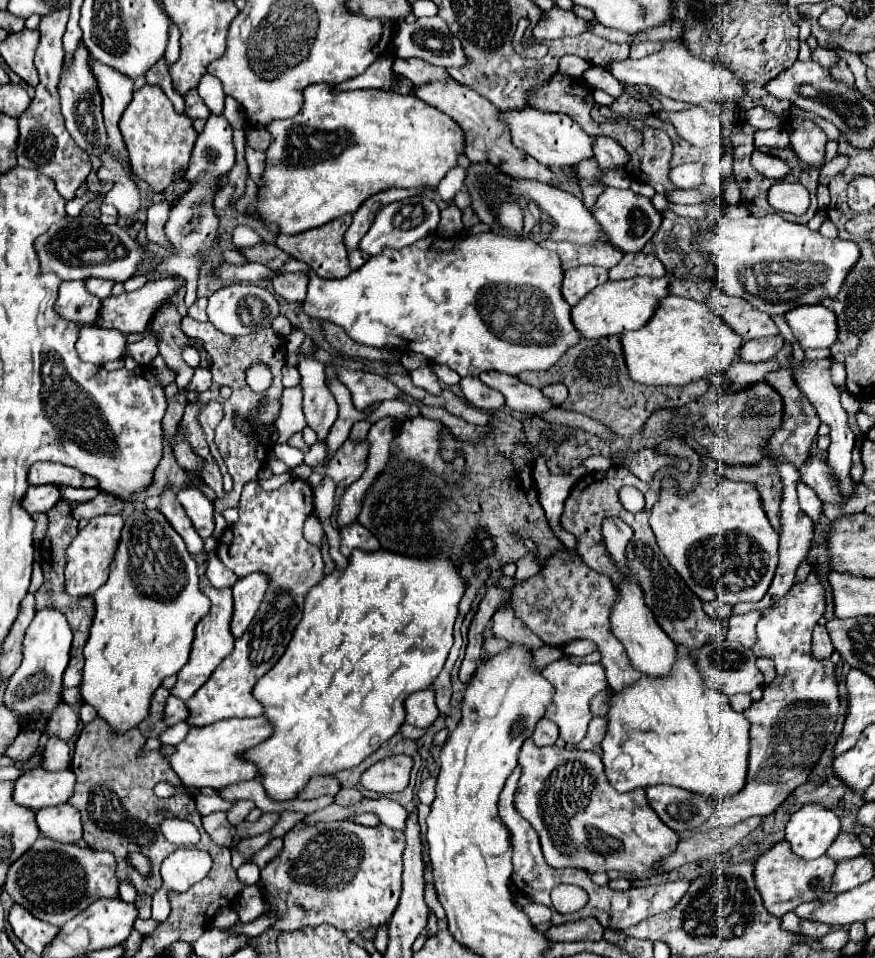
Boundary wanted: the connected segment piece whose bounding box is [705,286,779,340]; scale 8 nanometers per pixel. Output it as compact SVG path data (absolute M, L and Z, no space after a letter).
M717 286L713 292L709 292L709 300L705 300L705 304L711 308L711 312L715 312L715 316L723 318L745 340L779 334L775 322L767 314L755 310L745 298L727 296Z

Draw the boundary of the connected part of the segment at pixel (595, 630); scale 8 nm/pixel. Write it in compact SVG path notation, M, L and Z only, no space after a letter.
M567 550L555 554L545 570L519 584L511 596L511 606L515 608L515 614L541 640L545 640L545 644L567 646L575 640L593 640L601 654L601 663L605 668L609 687L615 692L621 692L633 686L637 676L641 674L631 666L623 650L623 644L610 631L609 616L615 602L617 602L617 588L611 584L611 580L587 568Z

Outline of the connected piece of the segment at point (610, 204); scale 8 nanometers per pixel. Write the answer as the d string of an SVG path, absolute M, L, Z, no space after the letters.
M617 188L603 190L603 194L593 206L593 216L599 220L601 230L605 230L605 236L609 236L609 242L623 252L641 252L661 224L661 214L653 208L649 198L639 196L631 190Z

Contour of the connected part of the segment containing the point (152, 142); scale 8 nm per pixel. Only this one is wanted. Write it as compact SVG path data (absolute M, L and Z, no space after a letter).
M145 84L133 92L133 100L125 108L119 128L129 152L131 170L135 176L145 180L155 192L163 192L177 168L187 168L197 132L193 130L193 120L177 114L171 100L157 86Z

